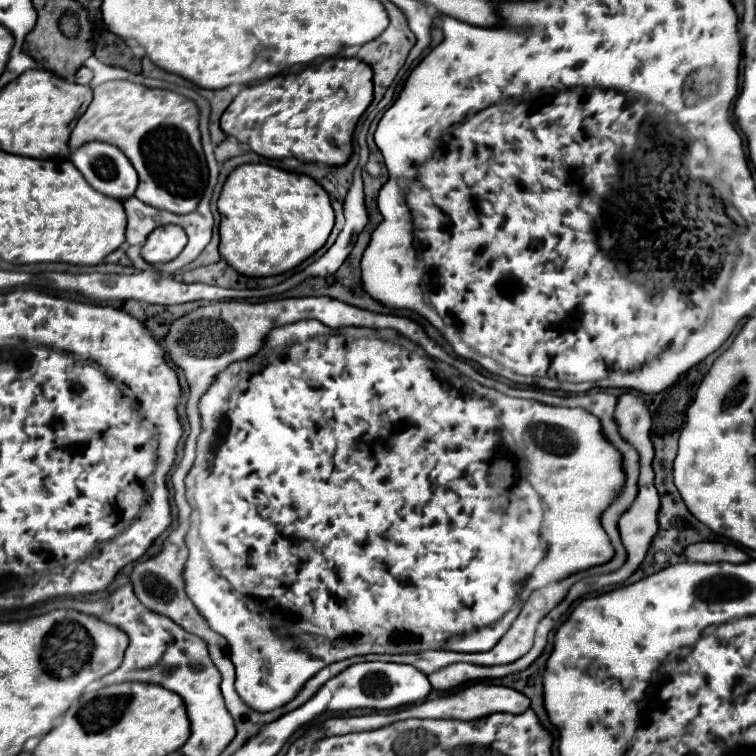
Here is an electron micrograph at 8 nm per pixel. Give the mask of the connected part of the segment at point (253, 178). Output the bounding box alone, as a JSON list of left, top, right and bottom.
[218,164,334,276]

